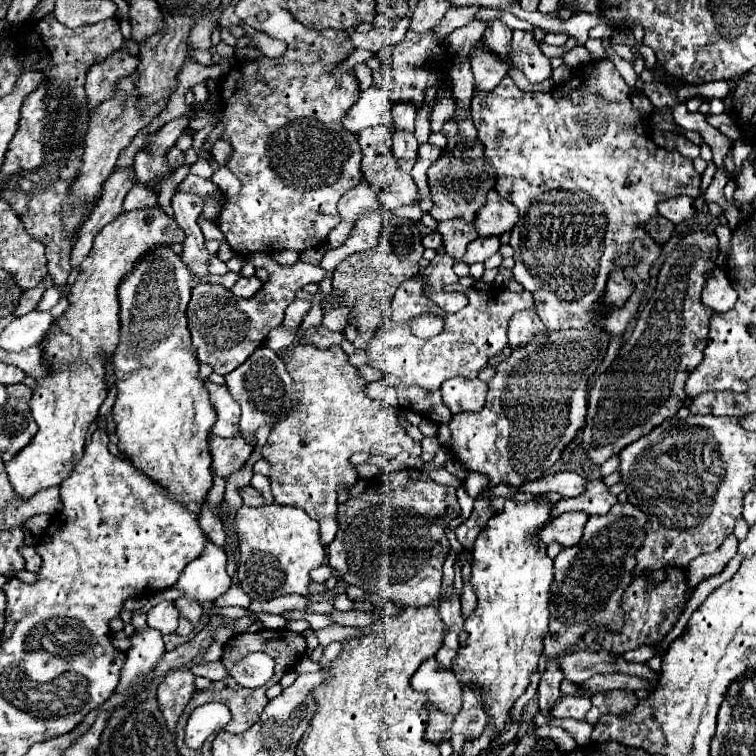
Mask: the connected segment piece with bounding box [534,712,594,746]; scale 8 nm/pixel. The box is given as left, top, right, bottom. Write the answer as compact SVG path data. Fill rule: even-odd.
M539 712L534 715L534 721L538 725L562 727L575 739L578 746L586 745L591 741L591 733L594 727L589 725L586 721L579 721L572 718L554 718L554 720L550 720Z

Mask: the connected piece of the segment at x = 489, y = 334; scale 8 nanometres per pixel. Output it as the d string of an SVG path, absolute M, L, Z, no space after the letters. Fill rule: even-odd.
M417 273L415 277L403 281L403 285L397 289L395 293L395 301L393 301L393 315L379 327L379 331L375 333L375 337L367 343L369 349L365 349L367 353L367 365L369 367L375 367L379 369L385 379L389 381L391 387L395 387L397 391L397 401L399 401L399 407L405 407L405 409L411 409L415 413L419 413L421 417L427 417L431 419L433 423L447 423L451 421L451 411L447 409L447 405L443 403L441 396L441 383L451 379L451 377L465 377L465 379L475 379L479 369L483 369L489 361L489 357L501 353L501 349L507 345L507 325L509 325L509 319L515 311L521 311L521 309L529 309L533 307L533 297L527 293L527 291L521 291L521 293L513 293L509 289L497 289L497 287L491 287L489 291L477 291L477 289L463 289L459 283L451 283L451 285L445 285L443 291L463 291L469 299L467 307L463 307L461 311L457 313L445 313L435 301L431 301L427 295L425 295L425 285L427 285L427 279ZM425 313L433 313L437 317L443 319L445 327L443 331L437 335L437 337L431 337L431 339L417 339L413 333L411 333L411 327L409 327L409 321L417 315L425 315Z

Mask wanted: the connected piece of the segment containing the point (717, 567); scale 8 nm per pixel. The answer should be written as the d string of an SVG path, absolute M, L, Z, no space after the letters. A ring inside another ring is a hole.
M729 537L727 541L723 541L723 545L715 553L693 559L691 565L689 565L687 587L694 590L699 581L703 581L705 577L713 577L713 575L721 573L735 553L737 553L737 539Z

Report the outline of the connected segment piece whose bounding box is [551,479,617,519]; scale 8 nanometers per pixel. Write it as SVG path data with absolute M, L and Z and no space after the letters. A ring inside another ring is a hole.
M595 479L587 483L583 495L557 501L551 509L551 519L559 517L565 511L583 511L587 515L603 515L615 503L617 503L617 497L609 493L609 487L603 483L603 479Z

